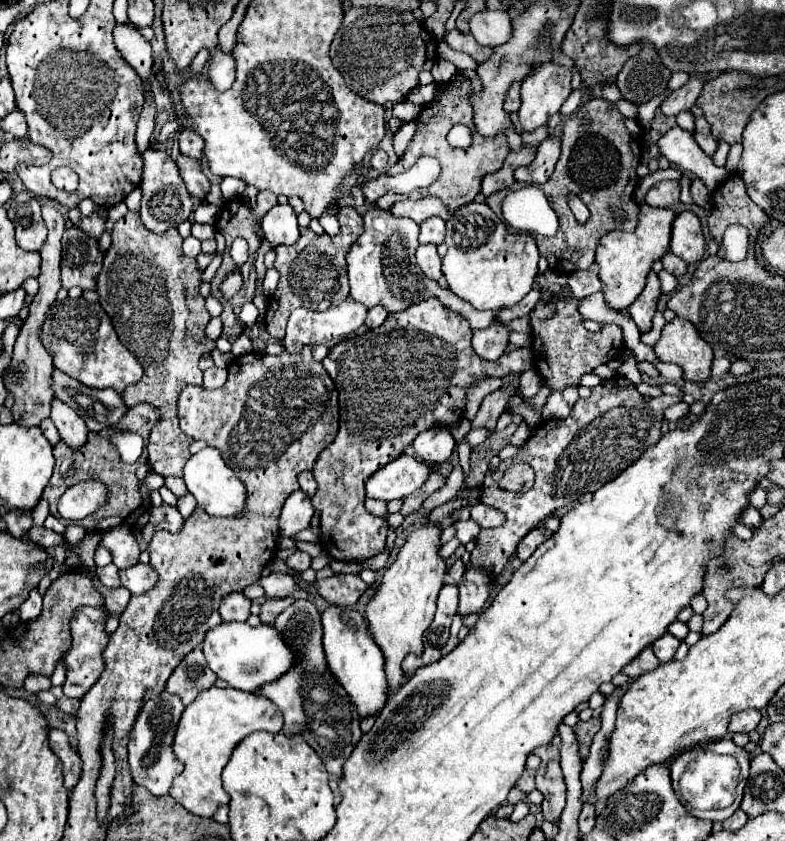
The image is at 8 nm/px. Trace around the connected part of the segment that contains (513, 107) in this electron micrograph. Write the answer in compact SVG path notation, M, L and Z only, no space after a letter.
M515 83L515 85L511 85L511 89L509 89L507 97L505 97L505 105L503 105L503 109L509 111L509 113L513 113L513 111L519 111L519 105L521 105L519 83Z

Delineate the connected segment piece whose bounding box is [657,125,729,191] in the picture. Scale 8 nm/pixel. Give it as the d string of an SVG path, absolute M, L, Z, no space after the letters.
M677 125L669 129L657 141L657 145L661 155L665 155L675 169L701 179L709 191L715 191L729 177L729 171L725 167L713 165L711 157L697 145L693 133Z

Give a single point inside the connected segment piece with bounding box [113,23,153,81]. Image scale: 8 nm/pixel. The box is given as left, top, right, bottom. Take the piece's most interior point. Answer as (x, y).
(137, 52)

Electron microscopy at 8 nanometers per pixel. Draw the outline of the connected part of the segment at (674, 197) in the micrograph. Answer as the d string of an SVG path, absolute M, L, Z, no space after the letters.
M661 181L655 183L647 193L647 203L651 207L673 207L679 203L679 183L677 181Z

